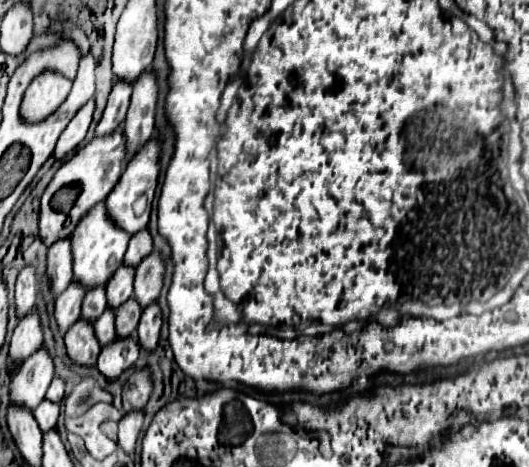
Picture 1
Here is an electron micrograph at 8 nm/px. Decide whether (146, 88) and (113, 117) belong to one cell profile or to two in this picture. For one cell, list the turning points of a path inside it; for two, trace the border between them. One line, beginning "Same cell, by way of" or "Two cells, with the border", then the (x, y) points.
Two cells, with the border (120, 130), (122, 124), (124, 123), (130, 105), (132, 86)

